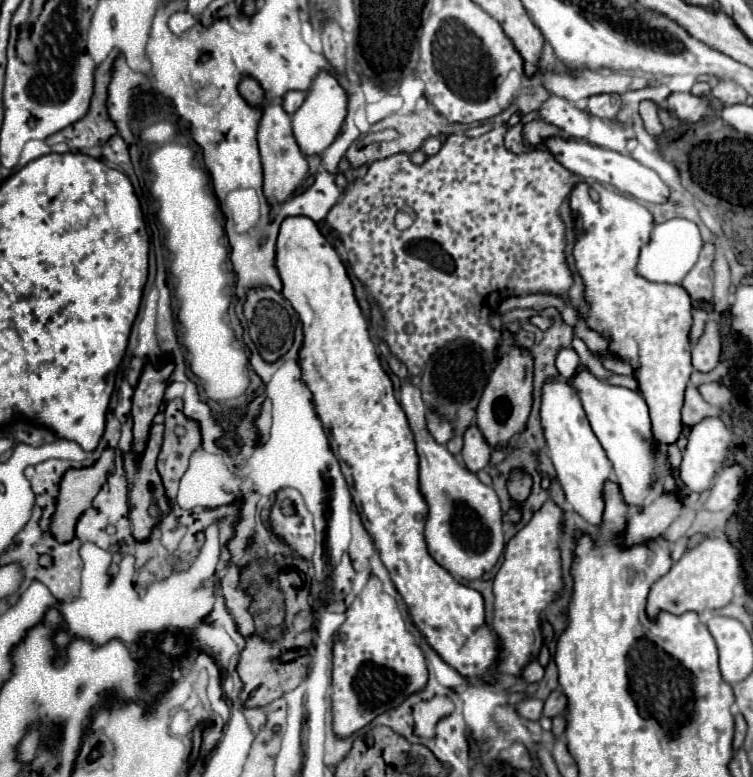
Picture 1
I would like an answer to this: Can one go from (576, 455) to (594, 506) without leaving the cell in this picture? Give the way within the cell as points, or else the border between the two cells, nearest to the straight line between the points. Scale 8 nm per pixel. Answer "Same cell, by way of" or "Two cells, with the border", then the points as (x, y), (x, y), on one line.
Same cell, by way of (585, 482)

